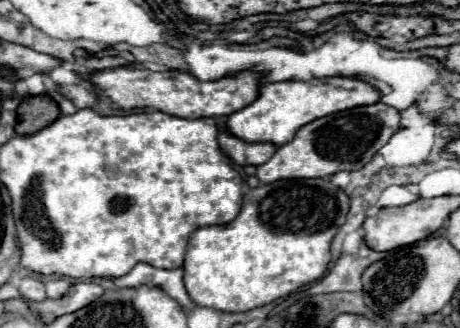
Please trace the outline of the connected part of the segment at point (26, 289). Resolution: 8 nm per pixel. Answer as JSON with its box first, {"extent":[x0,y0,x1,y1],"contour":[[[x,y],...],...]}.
{"extent":[18,277,46,301],"contour":[[[26,277],[18,283],[18,289],[22,293],[22,297],[26,301],[44,301],[46,299],[46,293],[44,293],[44,283],[38,281],[38,279],[32,279],[32,277]]]}

